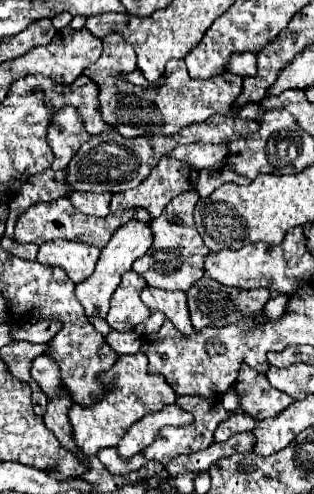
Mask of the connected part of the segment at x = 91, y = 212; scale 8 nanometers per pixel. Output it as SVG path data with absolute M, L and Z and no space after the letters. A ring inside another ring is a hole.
M72 192L70 200L76 210L80 210L86 216L108 216L110 214L110 198L112 194L82 194L82 192Z

